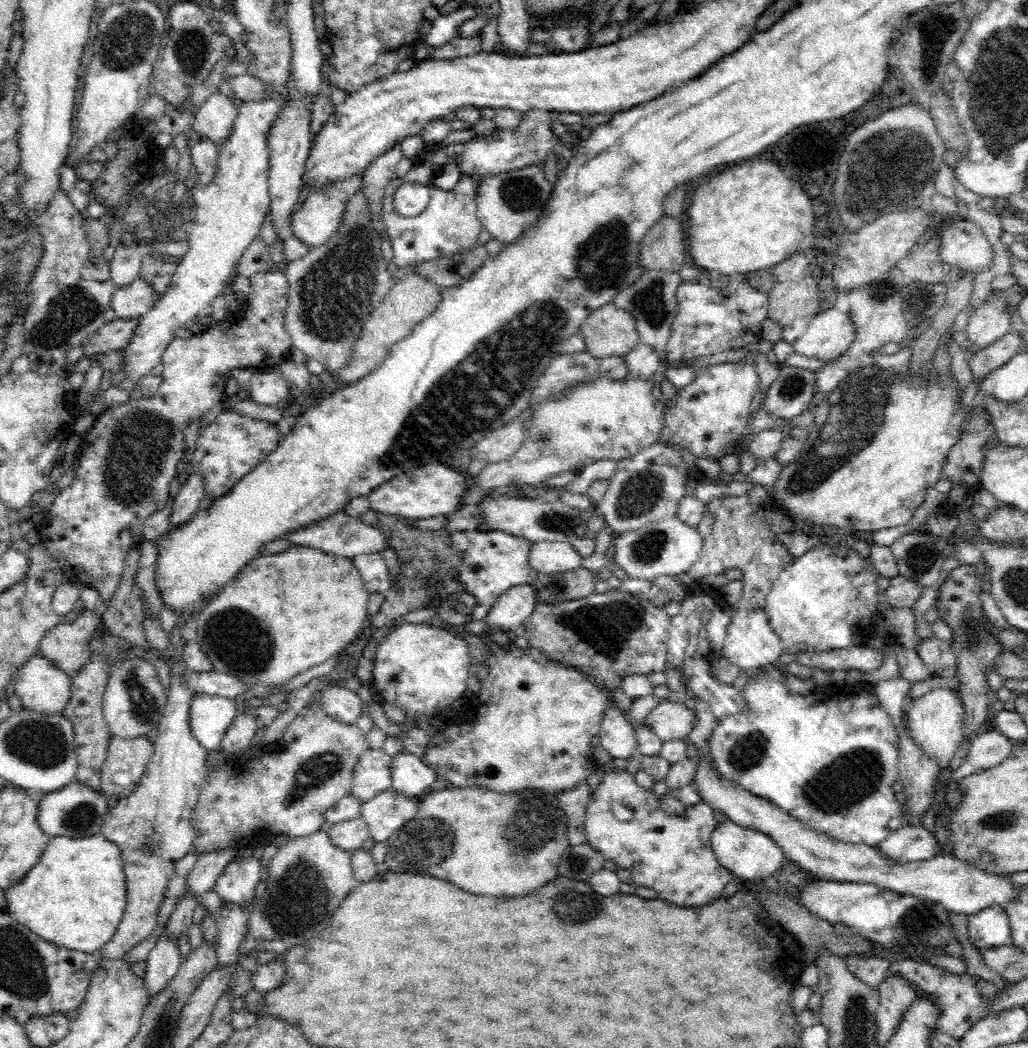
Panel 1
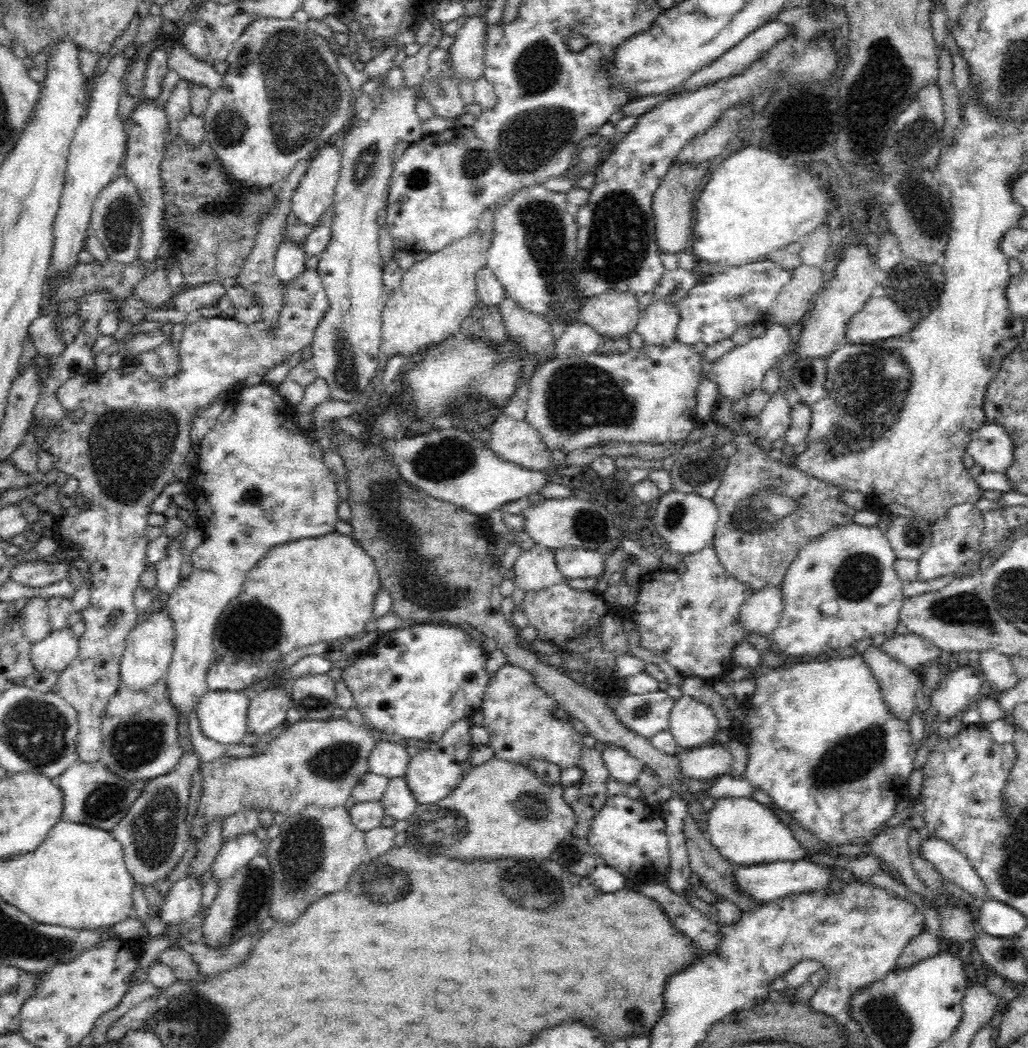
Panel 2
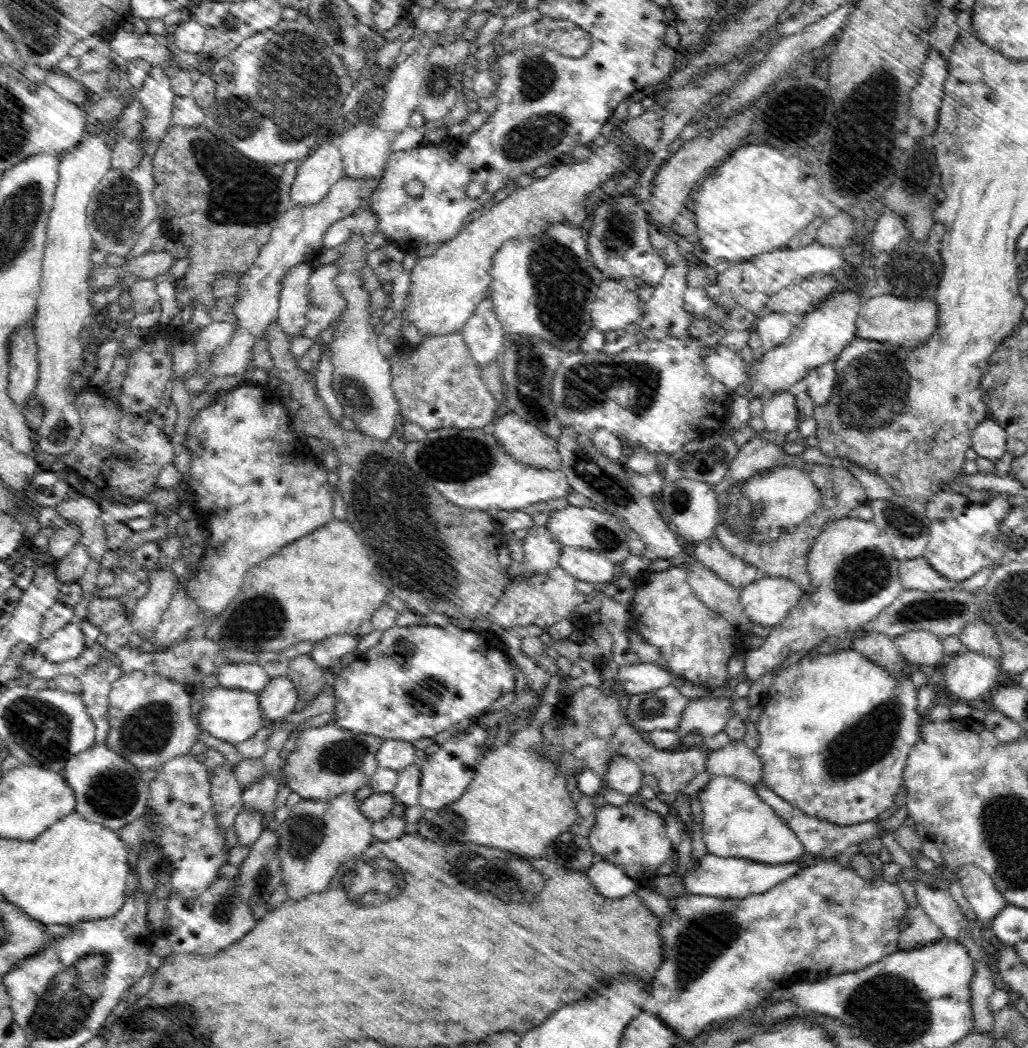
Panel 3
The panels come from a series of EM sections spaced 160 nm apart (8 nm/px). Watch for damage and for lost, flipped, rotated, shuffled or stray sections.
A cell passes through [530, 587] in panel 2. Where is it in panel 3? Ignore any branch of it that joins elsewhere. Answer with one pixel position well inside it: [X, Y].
[542, 552]

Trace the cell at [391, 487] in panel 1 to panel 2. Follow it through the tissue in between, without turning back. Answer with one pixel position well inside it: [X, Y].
[453, 466]

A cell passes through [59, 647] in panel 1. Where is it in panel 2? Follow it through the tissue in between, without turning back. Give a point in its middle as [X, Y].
[35, 623]

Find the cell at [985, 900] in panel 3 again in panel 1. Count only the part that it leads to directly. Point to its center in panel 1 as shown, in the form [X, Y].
[909, 844]

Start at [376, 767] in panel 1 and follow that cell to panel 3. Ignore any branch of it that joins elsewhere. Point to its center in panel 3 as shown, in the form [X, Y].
[394, 756]

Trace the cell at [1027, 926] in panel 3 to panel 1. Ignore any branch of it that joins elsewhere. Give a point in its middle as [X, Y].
[990, 928]

